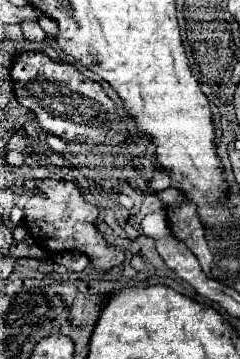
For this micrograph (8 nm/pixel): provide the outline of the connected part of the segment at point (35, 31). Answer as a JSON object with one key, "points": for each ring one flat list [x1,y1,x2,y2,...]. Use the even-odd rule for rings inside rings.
{"points":[[21,22,21,28,23,28,23,36,27,40,33,40,33,42,43,42,45,40,45,32,41,30,41,26,37,22]]}

